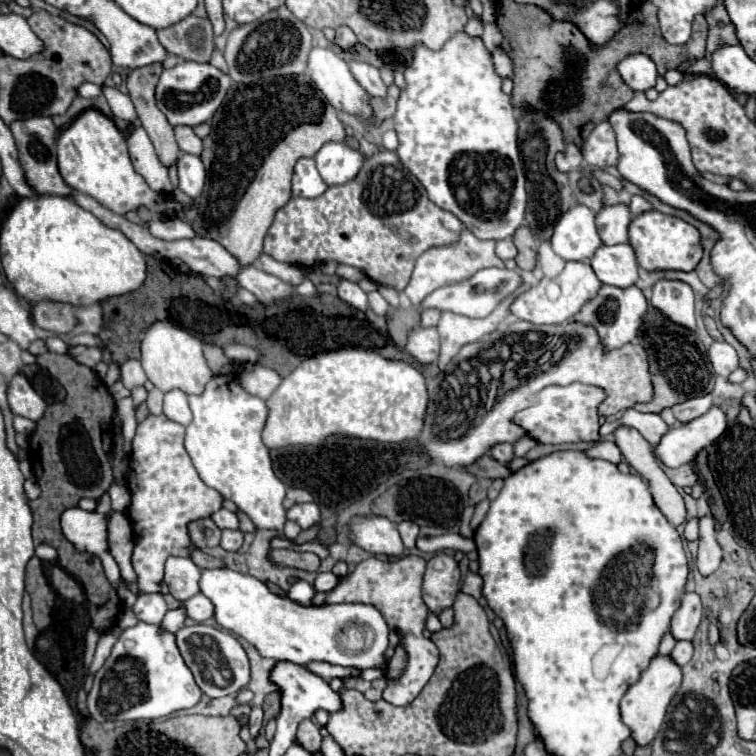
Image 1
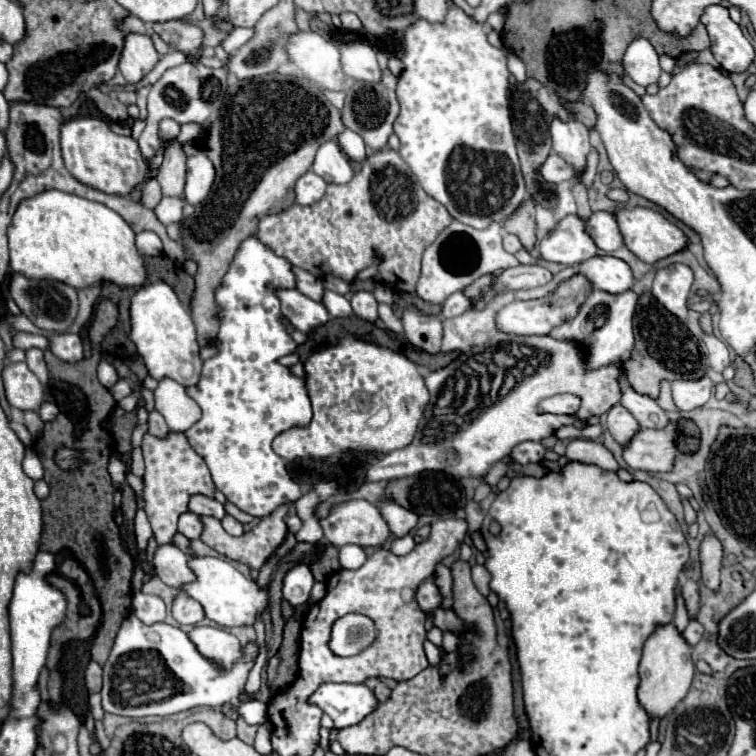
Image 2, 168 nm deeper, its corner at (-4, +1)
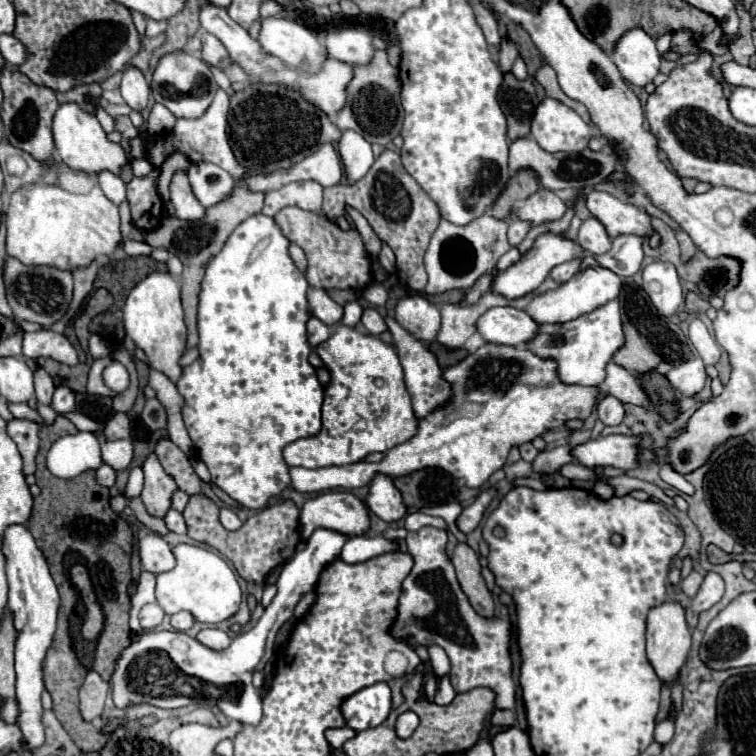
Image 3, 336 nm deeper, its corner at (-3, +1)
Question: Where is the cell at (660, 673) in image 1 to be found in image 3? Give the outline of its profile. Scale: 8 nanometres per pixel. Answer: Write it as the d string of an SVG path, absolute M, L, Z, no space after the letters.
M663 602L647 616L647 658L663 682L673 682L681 672L691 648L691 628L685 622L685 608L679 602Z

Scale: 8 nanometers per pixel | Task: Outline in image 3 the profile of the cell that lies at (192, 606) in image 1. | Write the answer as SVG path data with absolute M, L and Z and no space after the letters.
M179 612L179 614L173 614L171 616L171 626L175 628L175 630L179 630L179 632L185 632L185 630L189 630L191 626L193 626L193 616L189 614L189 612Z

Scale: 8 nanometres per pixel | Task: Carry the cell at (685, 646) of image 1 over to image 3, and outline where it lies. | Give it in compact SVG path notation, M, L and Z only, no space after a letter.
M707 572L697 596L687 606L687 624L695 628L699 614L715 606L721 598L723 598L723 578L715 572Z

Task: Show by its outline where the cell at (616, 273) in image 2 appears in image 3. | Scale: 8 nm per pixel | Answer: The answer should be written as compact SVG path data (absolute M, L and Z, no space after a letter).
M587 268L581 270L579 274L575 274L569 282L561 284L555 290L549 290L545 294L535 296L527 306L525 312L537 322L537 324L563 324L569 322L573 318L579 318L581 314L593 312L599 306L611 302L613 298L617 298L621 292L621 278L617 274L613 274L611 270L605 268Z

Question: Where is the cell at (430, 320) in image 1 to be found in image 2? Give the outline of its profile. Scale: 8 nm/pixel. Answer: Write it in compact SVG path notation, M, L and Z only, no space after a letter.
M454 292L450 298L446 298L446 302L442 302L440 318L446 320L446 318L458 316L458 314L462 314L462 312L466 312L466 310L470 310L468 298L466 298L462 292Z

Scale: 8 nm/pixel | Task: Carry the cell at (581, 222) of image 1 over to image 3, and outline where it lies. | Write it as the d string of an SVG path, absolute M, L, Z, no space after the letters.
M541 234L533 242L533 246L521 256L519 262L509 266L509 270L499 270L495 274L495 278L491 282L491 292L501 294L503 298L509 298L509 300L521 298L521 296L529 294L529 292L535 292L555 266L559 266L563 262L569 262L573 258L579 258L579 256L583 256L583 250L581 250L581 246L577 242L567 240L563 234Z

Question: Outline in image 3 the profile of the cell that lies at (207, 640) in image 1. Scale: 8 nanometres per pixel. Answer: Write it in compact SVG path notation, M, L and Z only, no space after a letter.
M205 628L197 634L197 640L201 644L205 644L207 648L213 648L213 650L223 650L231 644L231 638L227 632L219 630L219 628Z

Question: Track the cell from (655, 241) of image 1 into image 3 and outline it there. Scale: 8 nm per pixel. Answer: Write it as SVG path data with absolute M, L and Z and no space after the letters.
M593 190L585 196L585 206L591 216L595 216L605 226L609 238L621 234L637 234L649 238L651 246L659 244L659 236L651 230L649 214L641 212L637 206L625 204L623 200L599 190Z

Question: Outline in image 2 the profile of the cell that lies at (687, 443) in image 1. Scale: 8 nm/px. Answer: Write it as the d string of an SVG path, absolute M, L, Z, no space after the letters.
M670 422L662 430L640 430L624 448L624 460L632 470L670 472L678 454L680 428Z

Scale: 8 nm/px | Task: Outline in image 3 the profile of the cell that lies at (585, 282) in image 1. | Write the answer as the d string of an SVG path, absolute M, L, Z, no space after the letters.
M511 306L491 308L477 320L477 332L489 344L527 344L535 336L537 328L537 322L533 322L523 310Z

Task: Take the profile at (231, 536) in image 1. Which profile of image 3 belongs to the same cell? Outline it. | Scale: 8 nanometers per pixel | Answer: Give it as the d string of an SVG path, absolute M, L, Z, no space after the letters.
M221 508L221 524L227 530L237 530L237 528L241 528L243 522L239 520L239 516L231 508Z

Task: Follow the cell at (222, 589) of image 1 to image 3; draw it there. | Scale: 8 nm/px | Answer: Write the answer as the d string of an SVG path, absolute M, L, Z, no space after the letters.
M177 544L171 550L177 560L175 568L165 574L155 574L155 582L157 582L155 598L157 604L167 614L177 614L181 610L187 610L193 614L197 622L217 624L227 620L239 610L241 588L237 584L237 578L233 576L233 570L227 566L227 562L221 556L217 556L207 548L191 546L191 544Z

